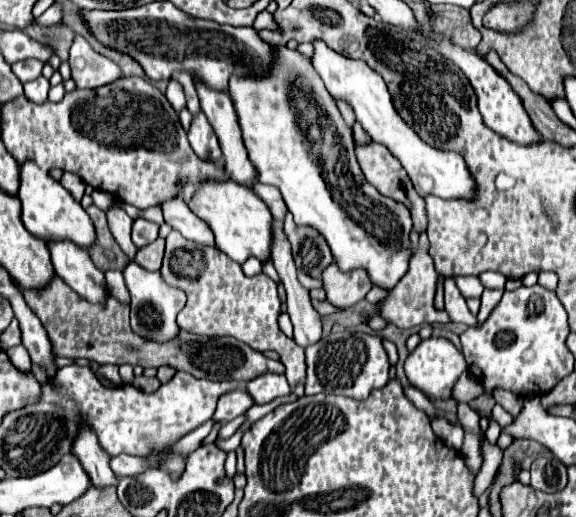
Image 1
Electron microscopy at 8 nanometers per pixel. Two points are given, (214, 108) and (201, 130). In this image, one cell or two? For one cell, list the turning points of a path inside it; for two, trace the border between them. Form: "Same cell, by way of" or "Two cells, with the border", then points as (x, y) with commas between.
Two cells, with the border (201, 111), (206, 115), (208, 122), (210, 122), (218, 137), (223, 154), (221, 160)

